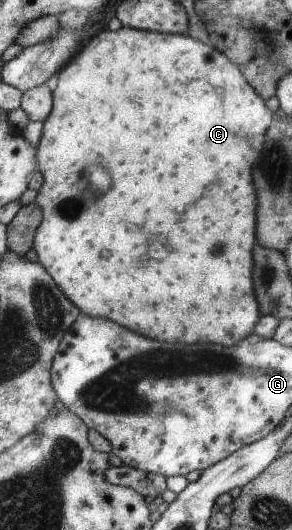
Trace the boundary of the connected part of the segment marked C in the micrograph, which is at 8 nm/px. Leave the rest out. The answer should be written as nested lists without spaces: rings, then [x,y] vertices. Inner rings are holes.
[[[125,26],[118,31],[106,30],[92,37],[57,76],[58,82],[53,92],[54,108],[43,124],[43,134],[38,144],[38,169],[44,175],[44,182],[35,199],[43,208],[44,221],[37,230],[33,248],[37,251],[39,262],[51,272],[59,287],[85,316],[99,315],[105,319],[113,319],[121,325],[131,327],[133,331],[147,333],[147,337],[151,339],[171,343],[201,341],[221,343],[229,347],[243,345],[263,317],[253,285],[253,247],[257,241],[257,189],[253,183],[253,165],[263,151],[267,129],[275,118],[274,112],[269,111],[269,107],[265,105],[266,99],[250,84],[241,68],[210,43],[203,43],[188,33],[155,33]],[[107,169],[115,175],[115,191],[111,191],[113,199],[95,199],[99,191],[105,193],[111,187],[111,173]],[[87,175],[99,191],[91,191]],[[131,225],[141,227],[141,233],[137,233],[137,237],[131,237]]]

